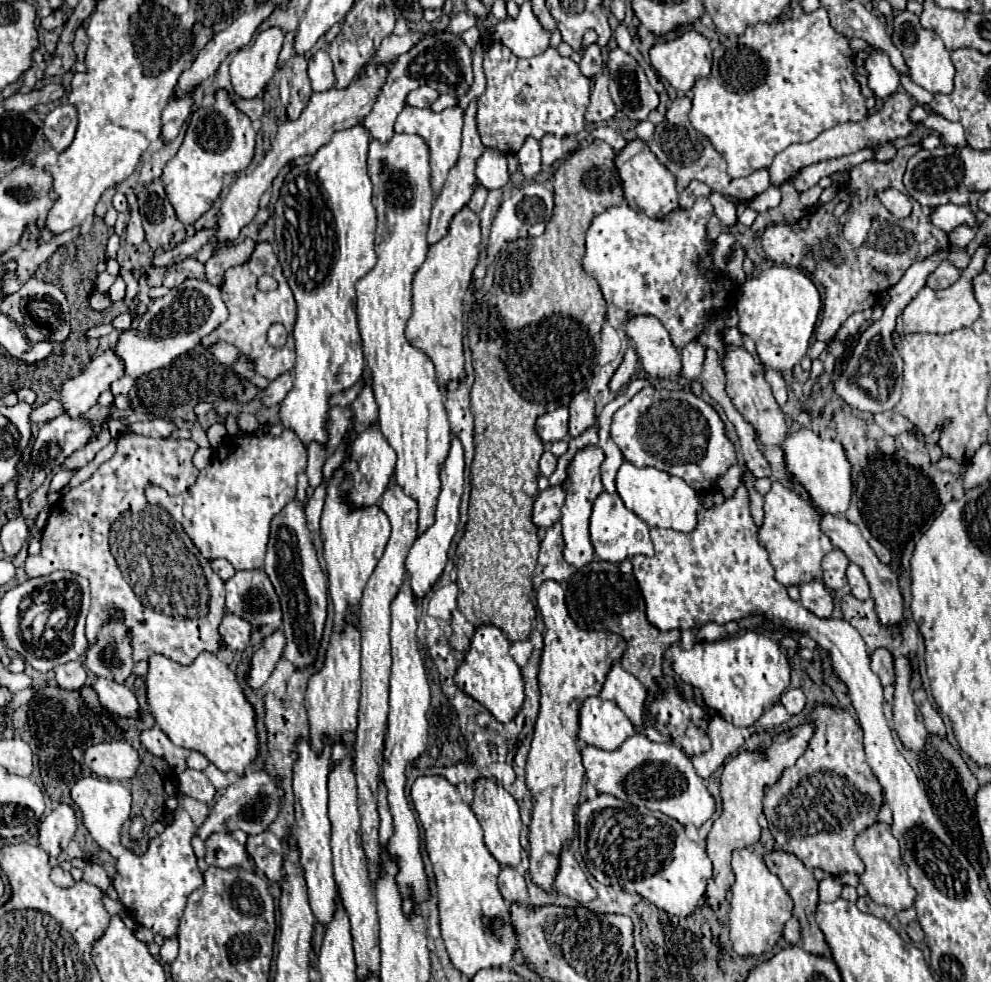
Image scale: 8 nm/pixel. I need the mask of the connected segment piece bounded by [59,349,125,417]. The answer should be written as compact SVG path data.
M107 349L103 355L93 357L77 377L61 385L59 393L65 413L79 417L89 411L97 403L97 397L107 391L113 381L123 377L123 373L123 361L113 351Z

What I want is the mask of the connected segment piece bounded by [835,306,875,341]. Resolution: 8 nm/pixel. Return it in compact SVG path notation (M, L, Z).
M872 306L862 313L853 313L853 315L851 315L843 325L841 325L841 329L837 331L835 339L837 339L837 341L845 341L849 335L855 335L855 333L859 331L859 327L863 325L863 321L871 318L874 307L875 306Z

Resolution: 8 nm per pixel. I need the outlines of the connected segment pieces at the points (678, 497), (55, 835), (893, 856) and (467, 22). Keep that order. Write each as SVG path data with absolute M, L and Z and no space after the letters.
M623 461L623 465L617 471L615 485L625 507L637 513L647 525L665 527L681 533L689 533L695 529L697 511L701 505L699 495L681 477L657 471L655 467L633 467L633 463Z
M69 805L55 807L39 825L39 847L51 857L57 857L67 849L77 829L75 811Z
M873 823L869 825L861 835L857 835L855 839L855 849L859 853L859 857L865 863L865 873L861 873L861 883L867 889L867 895L885 907L891 907L893 911L903 911L913 907L915 901L915 889L909 885L907 879L907 871L905 865L901 861L901 853L899 853L899 843L891 833L891 825L887 823Z
M461 11L461 13L455 13L455 15L451 15L451 17L449 17L447 31L451 31L453 35L459 35L459 33L467 31L467 29L469 29L469 27L473 27L473 25L477 25L477 19L475 19L473 15L469 15L469 13Z

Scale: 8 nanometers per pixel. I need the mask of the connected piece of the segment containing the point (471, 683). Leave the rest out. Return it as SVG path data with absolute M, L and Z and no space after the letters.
M481 625L475 629L465 659L455 671L453 679L461 691L465 691L469 697L487 707L491 715L501 723L509 723L517 715L525 699L521 669L509 655L509 639L495 625Z

